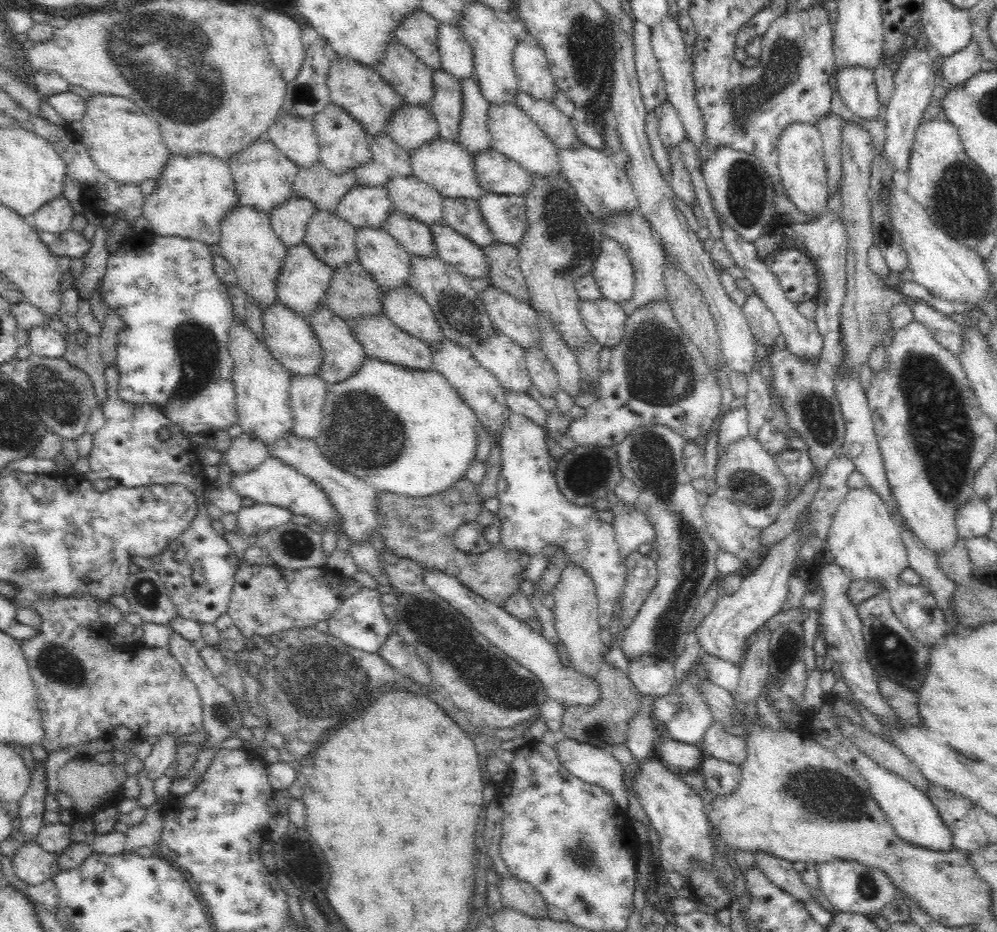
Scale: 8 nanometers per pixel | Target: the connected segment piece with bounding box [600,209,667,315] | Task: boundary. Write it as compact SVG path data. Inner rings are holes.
M637 209L629 215L612 215L600 222L603 233L613 238L626 251L633 268L635 278L633 295L629 301L624 301L624 304L620 304L620 307L628 315L636 312L636 310L642 310L642 308L646 308L650 304L660 304L660 301L667 302L663 275L665 254L662 252L662 244L656 242L654 236L652 236L652 229L650 229L648 221L644 221L644 217L640 214L641 212Z

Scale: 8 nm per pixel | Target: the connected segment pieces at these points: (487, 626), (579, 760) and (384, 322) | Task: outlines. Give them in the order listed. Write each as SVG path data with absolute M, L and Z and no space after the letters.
M438 569L423 570L423 582L426 589L430 589L438 597L446 599L454 610L458 610L466 617L472 626L482 634L490 643L499 650L512 657L518 664L524 665L532 674L535 674L545 684L548 696L551 700L564 702L569 706L592 706L598 704L600 689L597 681L574 671L572 667L566 667L560 661L557 650L532 627L516 619L503 607L498 607L476 595L462 585L456 578Z
M560 735L561 741L557 744L556 757L565 765L566 770L576 776L577 779L602 788L609 796L612 796L614 803L621 809L628 808L628 798L625 794L623 784L624 767L612 755L609 750L600 749L590 744L578 743L576 740L568 739Z
M386 315L360 317L351 322L351 327L356 340L363 346L366 358L381 360L412 371L434 370L431 346L398 328Z

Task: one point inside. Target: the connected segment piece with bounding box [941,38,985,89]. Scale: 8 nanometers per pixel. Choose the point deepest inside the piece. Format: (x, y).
(956, 69)

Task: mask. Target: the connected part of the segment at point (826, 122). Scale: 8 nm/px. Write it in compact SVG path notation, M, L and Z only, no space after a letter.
M832 112L820 116L812 125L820 131L825 153L829 196L834 194L836 184L842 179L841 119Z

